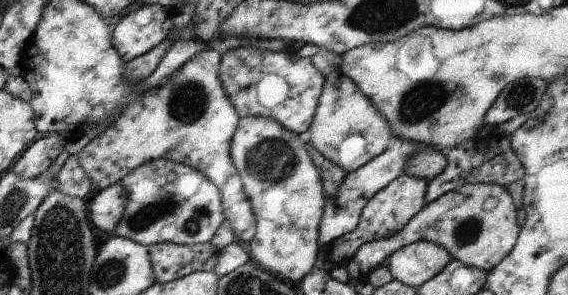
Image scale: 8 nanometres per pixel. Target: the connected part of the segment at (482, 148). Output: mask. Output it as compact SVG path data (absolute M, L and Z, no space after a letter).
M489 135L488 137L478 137L463 141L457 147L451 148L445 152L447 165L441 175L437 175L435 179L428 182L426 189L425 201L435 201L439 196L455 191L465 184L497 184L507 188L511 183L519 179L523 179L525 169L515 151L511 149L511 139L509 136Z

